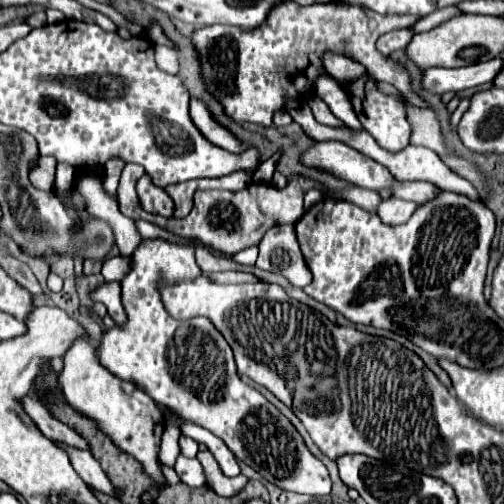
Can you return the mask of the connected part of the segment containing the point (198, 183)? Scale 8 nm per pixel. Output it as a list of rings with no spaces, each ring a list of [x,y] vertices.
[[[192,179],[192,181],[184,181],[184,183],[176,183],[176,185],[166,187],[168,195],[176,203],[176,211],[174,211],[176,217],[184,217],[190,213],[192,195],[196,189],[212,189],[212,179]]]

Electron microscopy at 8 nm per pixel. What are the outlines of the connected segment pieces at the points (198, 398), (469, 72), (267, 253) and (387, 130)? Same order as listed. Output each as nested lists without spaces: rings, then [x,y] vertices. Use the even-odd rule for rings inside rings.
[[[144,239],[132,253],[132,267],[128,275],[122,279],[122,305],[128,313],[128,323],[122,329],[110,329],[102,335],[100,345],[96,347],[96,355],[100,363],[110,369],[112,375],[132,381],[144,393],[148,393],[154,401],[174,409],[186,421],[192,421],[216,437],[220,437],[232,453],[258,471],[266,481],[278,485],[280,489],[288,489],[294,493],[304,495],[328,495],[330,493],[330,477],[322,461],[318,461],[312,453],[308,453],[302,437],[292,427],[292,423],[274,407],[270,405],[254,387],[240,381],[234,355],[222,333],[212,325],[212,321],[204,317],[178,321],[168,315],[162,303],[160,285],[174,285],[180,281],[196,279],[202,275],[196,259],[194,259],[196,245],[180,245],[166,239]]]
[[[486,61],[476,63],[460,69],[444,69],[444,67],[432,67],[422,73],[420,89],[436,95],[444,95],[450,91],[464,91],[464,89],[478,89],[480,85],[486,85],[494,79],[494,75],[500,71],[502,61]]]
[[[276,225],[260,241],[256,267],[284,275],[294,287],[304,289],[312,283],[312,273],[302,261],[294,225]]]
[[[364,77],[364,79],[358,79],[354,83],[348,85],[348,95],[350,95],[350,101],[354,105],[354,111],[360,119],[360,123],[364,125],[364,129],[376,139],[376,143],[382,147],[382,149],[388,149],[388,151],[400,151],[408,145],[408,137],[410,137],[410,125],[406,121],[406,111],[404,111],[404,105],[394,99],[394,97],[388,97],[388,95],[382,95],[380,91],[376,91],[376,85],[374,85],[374,79],[372,77]]]

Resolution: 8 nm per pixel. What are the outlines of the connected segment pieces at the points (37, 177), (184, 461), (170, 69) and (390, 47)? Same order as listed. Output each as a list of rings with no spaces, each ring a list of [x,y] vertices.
[[[38,157],[36,165],[29,171],[28,177],[36,189],[55,193],[54,182],[56,173],[56,159],[54,157]]]
[[[180,455],[174,469],[176,469],[178,477],[182,479],[182,483],[186,483],[190,487],[204,487],[206,485],[206,475],[204,475],[204,469],[198,459],[188,459],[188,457]]]
[[[156,45],[156,65],[166,71],[166,73],[176,73],[178,71],[178,63],[176,63],[176,53],[168,47]]]
[[[396,29],[396,31],[390,31],[390,33],[384,33],[378,37],[376,41],[376,49],[382,53],[382,55],[388,55],[396,49],[404,49],[406,43],[412,39],[414,33],[410,33],[408,29]]]

